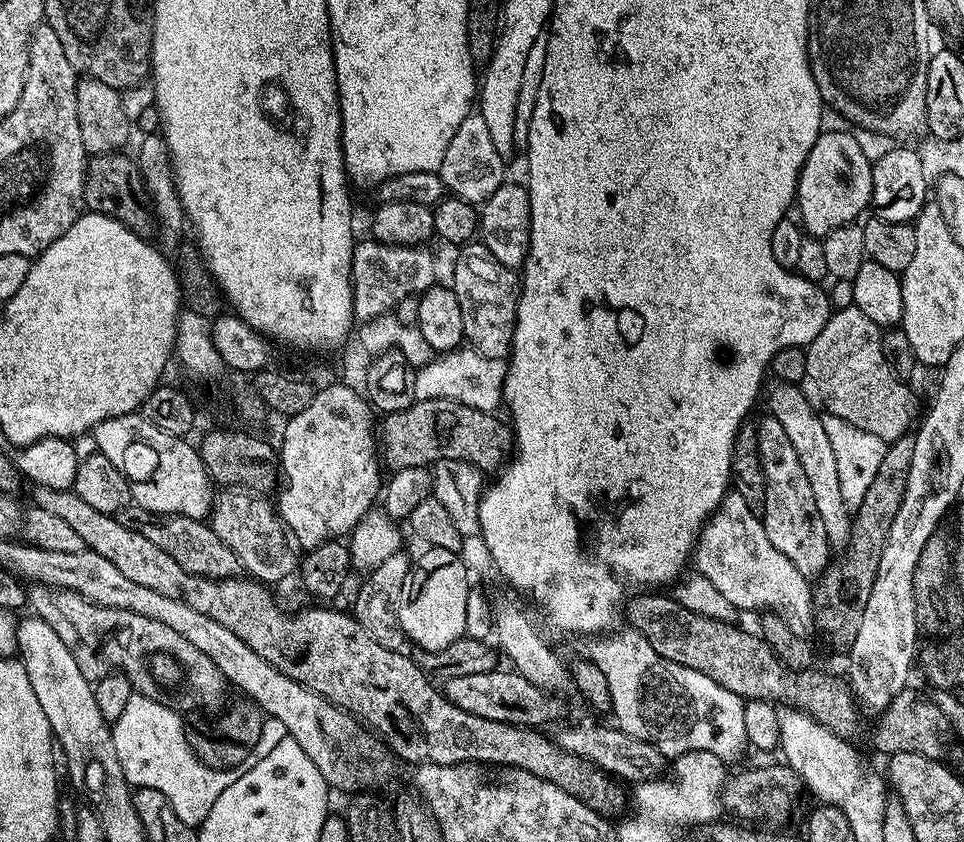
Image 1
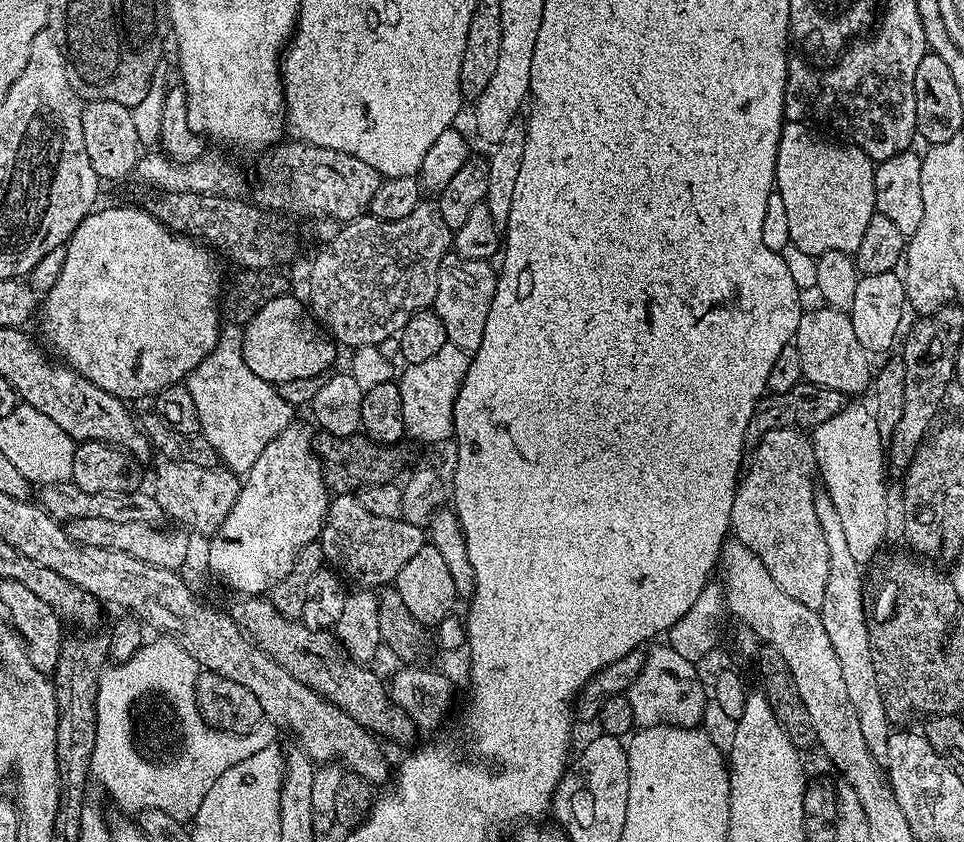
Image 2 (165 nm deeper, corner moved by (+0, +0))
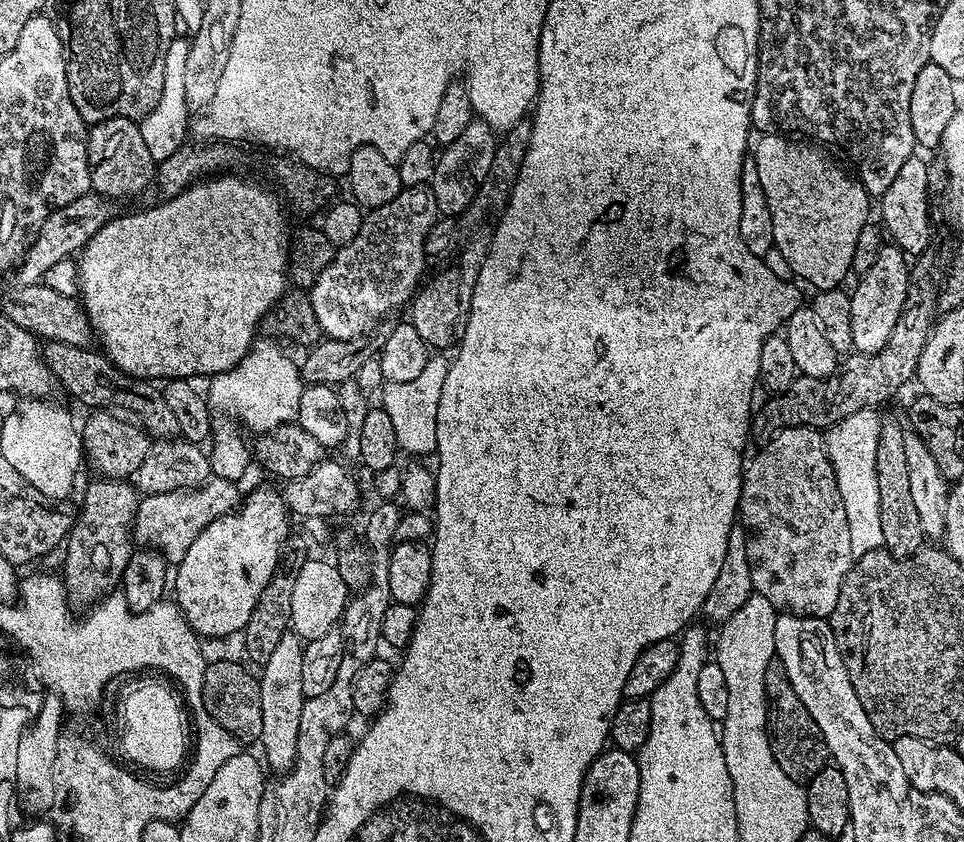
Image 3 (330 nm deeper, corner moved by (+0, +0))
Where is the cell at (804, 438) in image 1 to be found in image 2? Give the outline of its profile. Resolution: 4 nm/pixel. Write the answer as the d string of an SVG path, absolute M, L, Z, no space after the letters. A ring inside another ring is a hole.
M827 494L817 495L814 512L818 514L818 524L822 526L822 538L826 538L826 551L830 553L830 575L826 578L826 594L822 598L822 606L818 609L822 626L826 626L830 646L834 646L834 654L838 654L838 666L842 666L846 694L850 694L850 706L854 706L854 714L858 714L858 726L862 726L862 738L866 738L866 746L873 758L884 762L887 758L886 744L890 742L894 725L886 714L886 706L878 686L878 674L874 670L872 661L866 596L864 600L866 568L854 559L846 533L842 531L838 509Z

